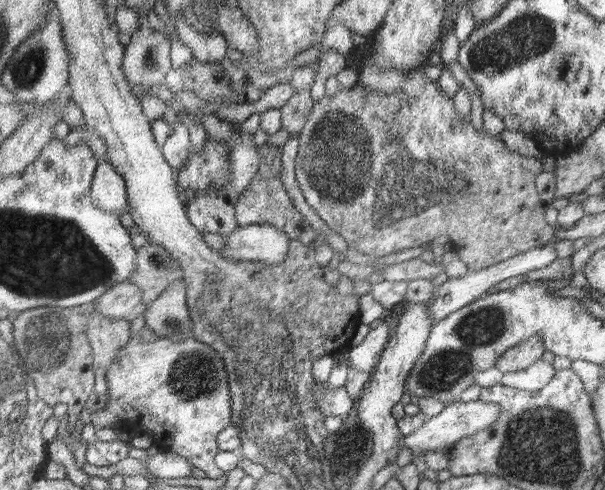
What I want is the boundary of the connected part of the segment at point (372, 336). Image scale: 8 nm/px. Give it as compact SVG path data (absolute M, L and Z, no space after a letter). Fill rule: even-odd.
M384 322L371 330L358 346L349 349L350 365L372 374L389 340L389 323Z

